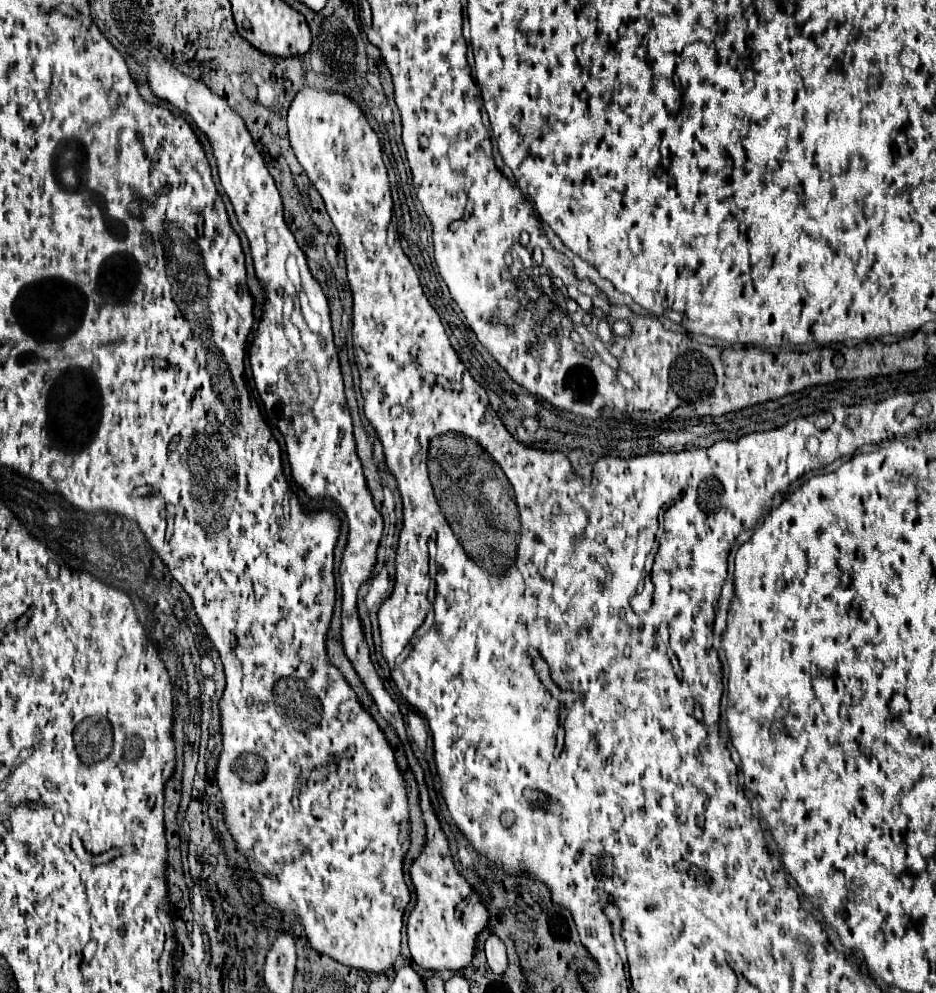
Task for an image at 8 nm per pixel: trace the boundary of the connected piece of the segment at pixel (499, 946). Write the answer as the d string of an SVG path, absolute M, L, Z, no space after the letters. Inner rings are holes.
M491 934L485 941L485 953L487 953L487 961L489 961L489 969L495 975L501 975L507 971L507 950L503 941Z

